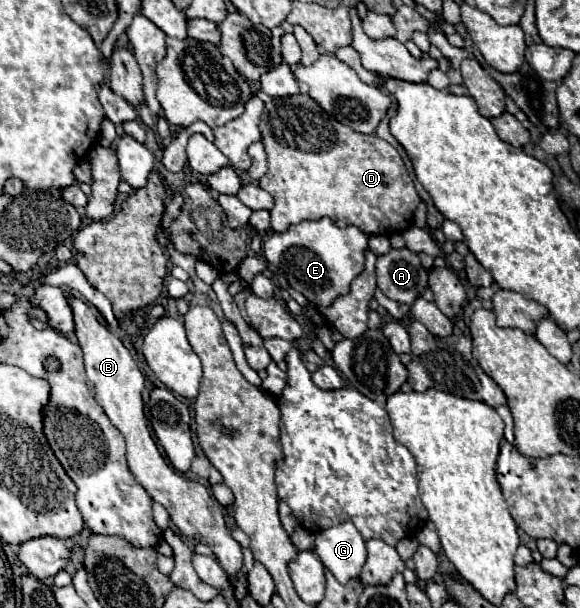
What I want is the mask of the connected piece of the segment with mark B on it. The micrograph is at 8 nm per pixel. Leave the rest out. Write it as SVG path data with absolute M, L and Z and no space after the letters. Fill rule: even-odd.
M74 295L68 297L70 307L74 313L74 325L76 325L76 337L78 345L82 347L84 353L84 363L86 363L86 373L88 379L94 383L96 389L96 399L104 407L106 415L110 421L118 427L118 431L126 439L126 459L132 475L142 483L142 487L148 491L148 495L162 503L166 511L170 513L172 523L180 529L182 535L194 537L200 543L208 543L216 559L220 561L222 569L230 577L232 585L238 585L238 573L242 569L242 547L236 543L232 533L226 527L220 503L216 503L214 497L206 491L204 485L198 481L190 481L182 477L182 473L174 471L160 455L150 431L148 431L148 421L144 415L144 401L142 401L142 391L144 391L144 377L132 359L130 351L122 345L122 341L112 335L104 325L98 323L96 319L96 307L88 305L82 299L76 299Z

